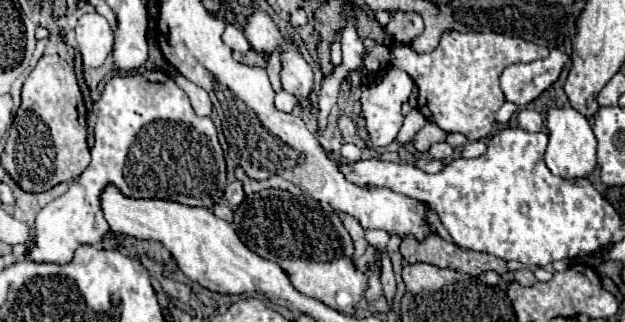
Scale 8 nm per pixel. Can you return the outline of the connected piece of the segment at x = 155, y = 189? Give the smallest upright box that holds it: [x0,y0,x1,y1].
[29,71,227,263]

